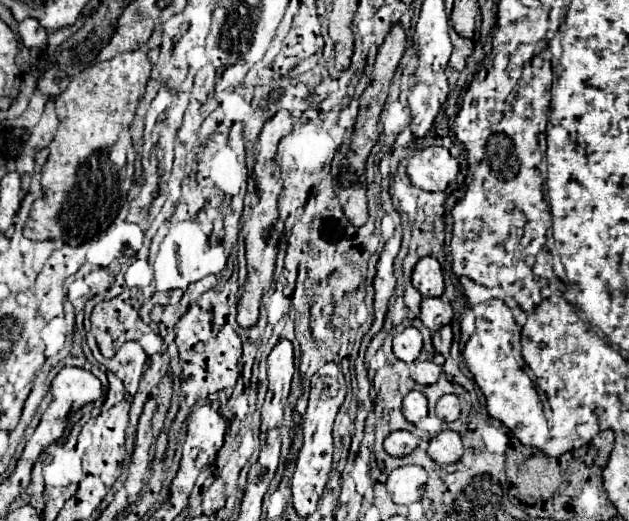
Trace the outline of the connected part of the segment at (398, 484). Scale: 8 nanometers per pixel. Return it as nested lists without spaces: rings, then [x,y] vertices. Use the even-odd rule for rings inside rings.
[[[421,466],[395,468],[387,478],[387,490],[395,504],[413,504],[423,496],[427,472]]]

